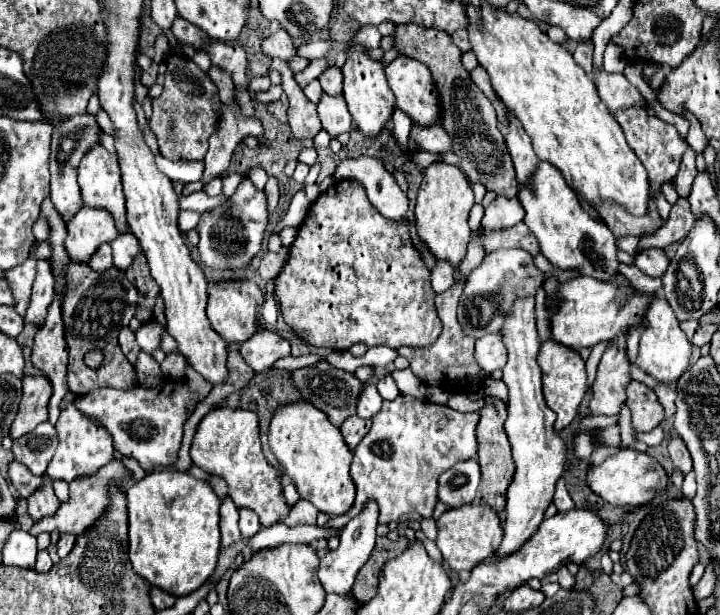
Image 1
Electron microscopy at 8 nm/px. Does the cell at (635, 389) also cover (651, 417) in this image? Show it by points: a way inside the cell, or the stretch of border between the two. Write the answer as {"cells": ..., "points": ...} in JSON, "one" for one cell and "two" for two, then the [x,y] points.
{"cells":"one","points":[[642,414]]}

